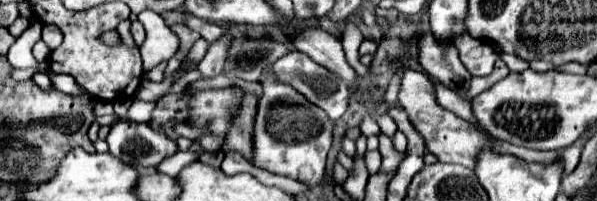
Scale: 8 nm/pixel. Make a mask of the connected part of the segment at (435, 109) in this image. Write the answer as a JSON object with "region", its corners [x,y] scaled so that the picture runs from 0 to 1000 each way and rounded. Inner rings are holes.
{"region":[[[682,343],[675,393],[672,393],[672,453],[668,453],[668,512],[672,532],[682,552],[688,622],[709,672],[715,741],[739,801],[739,811],[765,811],[765,821],[779,821],[779,831],[796,831],[796,771],[812,741],[822,731],[836,761],[856,761],[856,771],[873,771],[873,791],[899,791],[903,811],[933,811],[940,801],[940,761],[943,751],[889,751],[883,731],[866,731],[856,711],[843,711],[836,692],[822,701],[816,682],[812,652],[796,642],[789,612],[782,612],[779,592],[765,582],[762,562],[742,542],[732,493],[729,493],[729,423],[725,403],[709,363],[709,353],[695,353],[695,343]]]}

